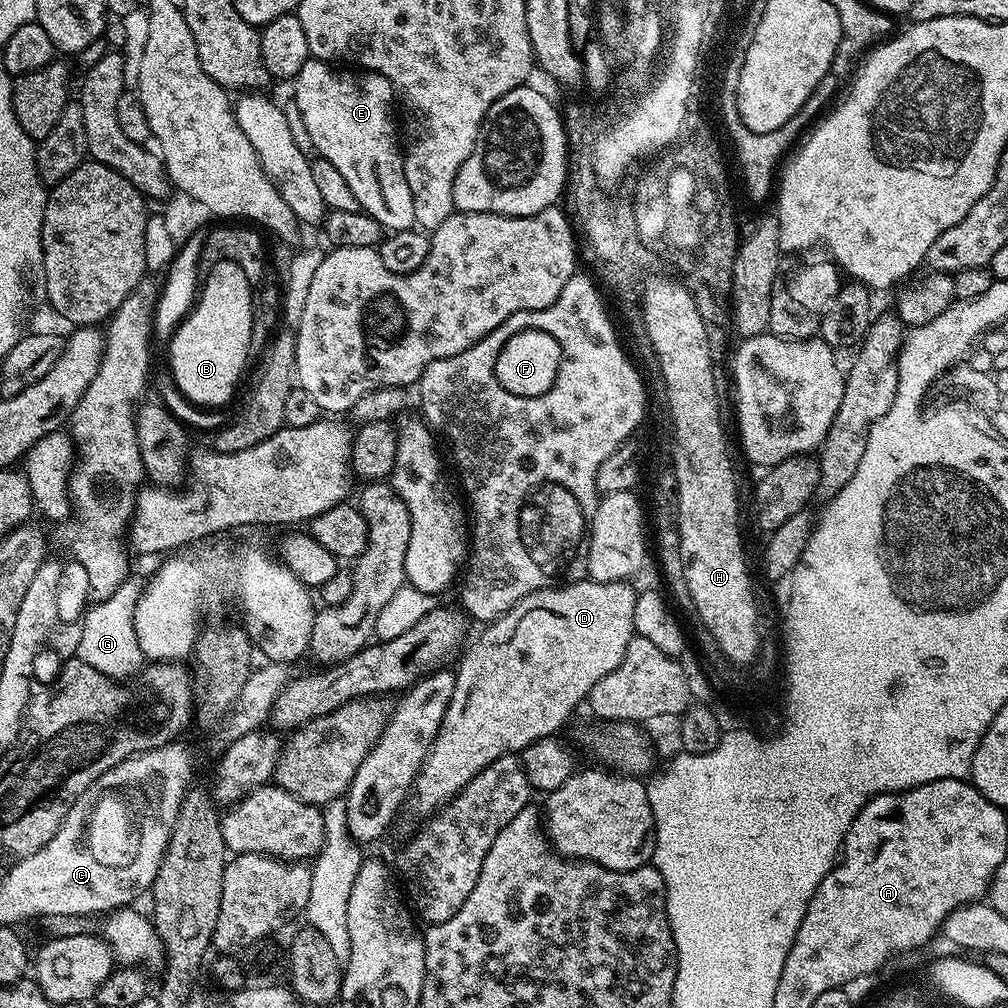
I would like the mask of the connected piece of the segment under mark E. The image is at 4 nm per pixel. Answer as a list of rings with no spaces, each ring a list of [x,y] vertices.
[[[309,58],[302,66],[302,70],[298,70],[294,87],[296,87],[296,108],[300,111],[300,120],[304,123],[304,132],[308,135],[308,140],[317,148],[319,159],[331,162],[339,172],[342,178],[346,178],[346,186],[350,186],[354,198],[358,198],[360,203],[360,211],[370,214],[378,223],[389,233],[405,232],[408,228],[416,228],[416,219],[414,218],[414,197],[410,194],[410,186],[406,183],[406,174],[404,173],[404,153],[402,151],[401,141],[398,139],[398,120],[392,117],[392,108],[394,112],[394,93],[390,82],[377,72],[367,70],[348,70],[352,72],[339,72],[339,67],[333,66],[331,63]]]

